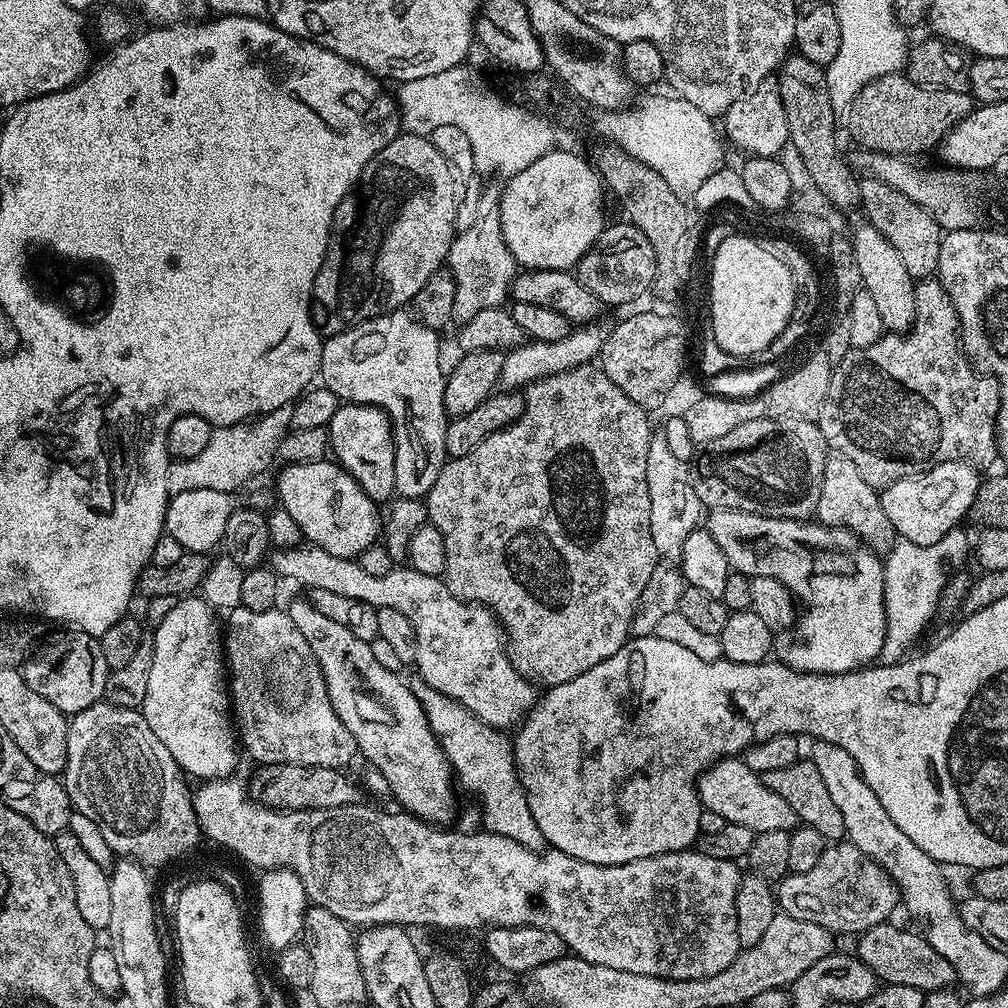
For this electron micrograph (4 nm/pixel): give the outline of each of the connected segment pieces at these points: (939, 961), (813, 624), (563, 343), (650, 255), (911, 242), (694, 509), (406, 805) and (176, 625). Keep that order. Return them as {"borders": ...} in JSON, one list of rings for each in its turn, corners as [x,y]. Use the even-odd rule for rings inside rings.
{"borders":[[[[892,923],[876,924],[859,933],[857,940],[860,941],[854,948],[855,955],[873,972],[877,981],[898,986],[914,986],[925,994],[957,983],[956,972],[950,962],[946,962],[946,958],[942,958],[942,954],[938,954],[938,950],[934,950],[919,931],[907,932]]],[[[714,508],[707,513],[706,527],[709,534],[713,535],[714,542],[718,542],[722,554],[726,554],[726,562],[733,572],[741,572],[749,578],[753,576],[765,576],[766,578],[778,578],[782,586],[786,586],[792,592],[797,601],[800,600],[808,609],[799,613],[798,619],[788,629],[779,633],[774,640],[774,656],[780,663],[790,666],[799,672],[810,674],[842,674],[843,672],[855,672],[856,669],[871,665],[879,657],[882,650],[882,642],[886,638],[886,606],[884,605],[884,562],[877,553],[873,552],[859,536],[854,535],[849,528],[831,528],[819,522],[805,522],[803,520],[783,520],[773,516],[763,516],[753,512],[742,512],[738,508]]],[[[585,322],[573,327],[572,332],[566,334],[566,338],[558,338],[558,342],[528,340],[514,349],[505,351],[499,387],[504,390],[523,390],[534,381],[550,374],[562,374],[566,370],[593,363],[599,357],[608,333],[609,329],[603,328],[600,322]]],[[[621,222],[621,224],[609,223],[590,246],[590,250],[584,255],[574,269],[574,274],[598,298],[605,306],[612,304],[628,304],[636,300],[645,291],[651,289],[654,282],[654,249],[650,247],[650,241],[646,234],[638,230],[634,225]]],[[[864,176],[860,180],[860,208],[864,212],[863,219],[872,224],[874,230],[878,230],[878,234],[890,242],[890,246],[894,246],[894,251],[902,257],[913,280],[920,282],[936,276],[942,229],[931,214],[918,206],[918,202],[910,202],[902,190],[894,190],[894,186],[878,178]]],[[[662,434],[653,435],[650,454],[646,454],[646,486],[650,486],[650,534],[654,534],[656,555],[664,562],[679,561],[686,538],[701,523],[702,505],[689,465],[670,454],[670,446]]],[[[311,599],[292,600],[286,605],[288,616],[298,626],[298,631],[306,642],[310,642],[310,650],[314,650],[314,658],[320,663],[320,669],[326,682],[326,690],[330,694],[330,702],[342,718],[346,730],[356,743],[357,753],[369,760],[371,767],[385,779],[390,796],[397,800],[399,807],[410,816],[416,816],[433,826],[448,826],[452,815],[456,812],[456,796],[452,793],[454,788],[454,773],[440,748],[438,738],[428,725],[424,713],[424,705],[418,702],[415,691],[400,681],[401,677],[395,672],[386,670],[374,659],[374,650],[369,641],[354,638],[346,626],[333,622],[314,610]]],[[[193,594],[186,596],[177,599],[173,604],[176,605],[161,618],[160,625],[156,628],[156,637],[153,638],[152,645],[150,645],[152,669],[150,670],[150,683],[146,690],[142,715],[146,718],[150,730],[154,730],[154,734],[158,734],[158,742],[162,742],[162,746],[166,746],[166,750],[170,750],[170,754],[181,772],[187,774],[189,777],[197,776],[197,781],[200,782],[222,780],[231,777],[233,773],[235,773],[232,771],[236,768],[236,748],[238,752],[238,732],[234,727],[234,717],[230,711],[230,684],[226,679],[226,653],[222,639],[222,624],[221,621],[220,624],[216,621],[216,616],[218,616],[217,609],[211,608],[210,605],[205,602],[203,595]]]]}

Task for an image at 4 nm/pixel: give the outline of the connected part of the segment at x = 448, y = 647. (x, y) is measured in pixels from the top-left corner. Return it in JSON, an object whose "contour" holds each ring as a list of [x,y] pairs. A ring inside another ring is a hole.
{"contour":[[[307,542],[297,543],[294,548],[275,549],[270,556],[270,567],[285,581],[297,580],[298,583],[305,584],[305,589],[331,590],[345,598],[358,598],[358,602],[366,602],[375,608],[398,610],[398,614],[403,614],[406,622],[414,626],[414,638],[418,642],[414,668],[415,671],[420,671],[419,679],[461,704],[467,712],[472,712],[491,728],[508,730],[508,727],[511,729],[519,725],[536,705],[537,685],[518,674],[518,670],[514,670],[508,657],[506,637],[500,621],[483,604],[469,604],[468,601],[459,600],[457,596],[450,594],[441,577],[418,574],[418,570],[407,566],[394,566],[390,574],[382,574],[377,578],[371,576],[367,570],[362,570],[362,566],[355,559],[338,558],[338,554],[330,554],[316,544]]]}

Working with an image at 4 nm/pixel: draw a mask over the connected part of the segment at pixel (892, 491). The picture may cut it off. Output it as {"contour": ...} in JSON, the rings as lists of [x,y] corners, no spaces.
{"contour":[[[965,460],[942,462],[926,473],[926,478],[907,476],[883,485],[880,492],[880,505],[886,510],[886,518],[894,526],[897,537],[901,540],[918,542],[918,546],[930,546],[938,538],[946,538],[950,530],[961,527],[971,513],[972,503],[982,483],[973,465]]]}

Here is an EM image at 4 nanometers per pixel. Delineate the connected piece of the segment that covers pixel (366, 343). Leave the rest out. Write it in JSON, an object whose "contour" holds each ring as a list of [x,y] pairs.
{"contour":[[[408,310],[383,312],[352,328],[327,337],[320,345],[320,371],[318,380],[341,402],[346,404],[375,404],[388,413],[392,422],[394,450],[394,489],[396,496],[406,498],[427,497],[430,486],[438,482],[438,474],[446,462],[446,430],[450,419],[444,408],[444,382],[446,368],[440,365],[440,340],[437,329],[427,328]]]}

